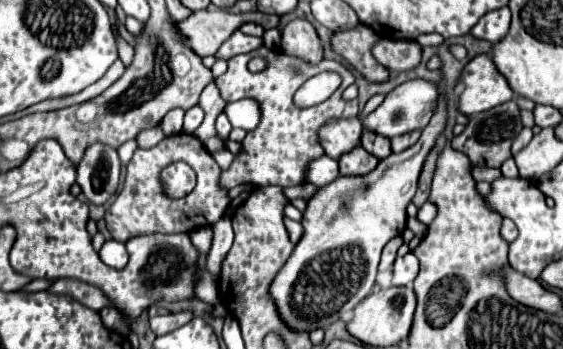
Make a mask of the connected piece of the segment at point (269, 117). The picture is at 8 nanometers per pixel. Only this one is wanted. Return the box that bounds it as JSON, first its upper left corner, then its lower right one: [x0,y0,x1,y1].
[216,46,358,188]

